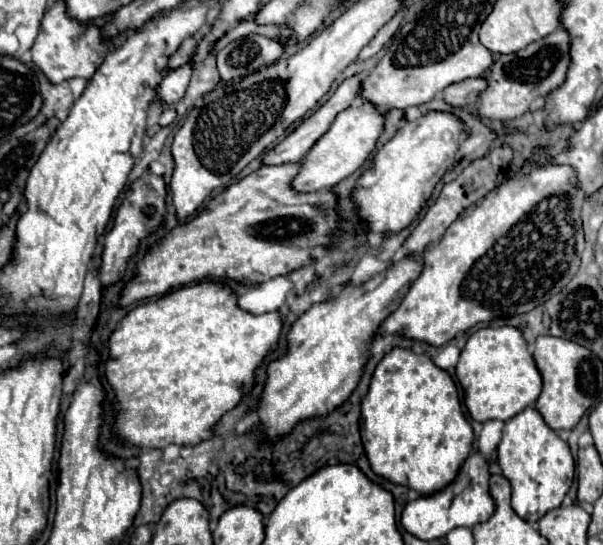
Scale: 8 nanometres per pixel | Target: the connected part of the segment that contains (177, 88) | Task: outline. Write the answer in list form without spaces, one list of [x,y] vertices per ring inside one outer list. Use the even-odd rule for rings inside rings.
[[[187,63],[175,71],[169,71],[163,81],[159,83],[157,87],[157,101],[161,105],[173,105],[177,103],[183,95],[185,95],[185,89],[189,85],[189,79],[191,79],[191,71],[193,71],[193,65]]]

